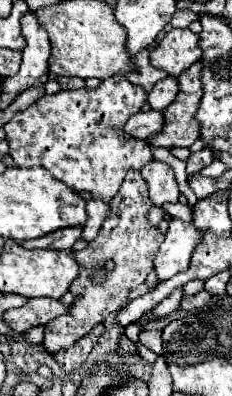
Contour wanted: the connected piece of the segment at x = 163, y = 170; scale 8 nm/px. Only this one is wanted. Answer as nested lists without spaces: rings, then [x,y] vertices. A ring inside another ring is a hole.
[[[154,160],[154,162],[148,162],[140,172],[150,186],[150,198],[154,202],[154,206],[178,202],[180,192],[178,192],[178,184],[174,180],[172,166]]]

